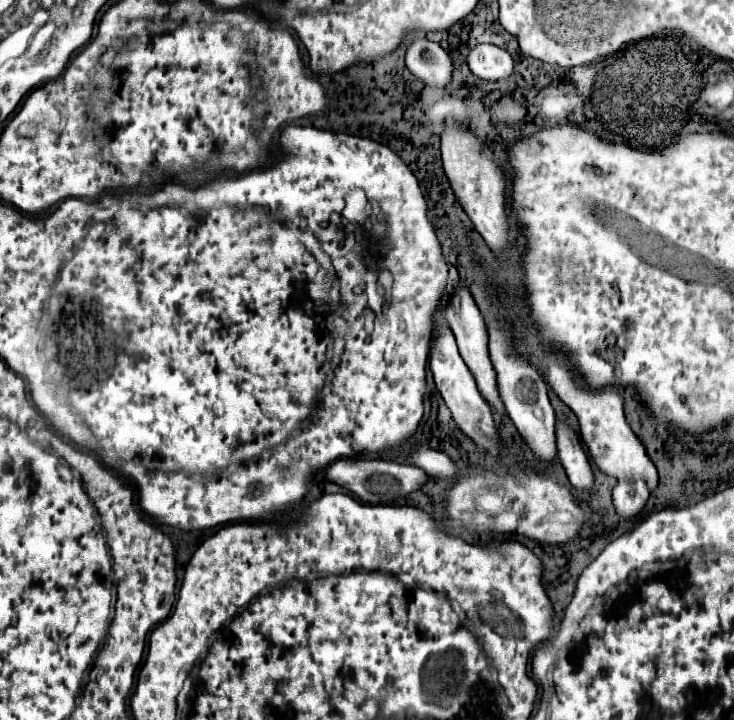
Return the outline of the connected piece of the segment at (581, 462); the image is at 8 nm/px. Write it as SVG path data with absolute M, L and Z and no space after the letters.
M557 423L557 449L559 461L565 467L571 485L577 491L589 491L593 487L593 471L589 465L589 457L585 455L577 435L563 423Z

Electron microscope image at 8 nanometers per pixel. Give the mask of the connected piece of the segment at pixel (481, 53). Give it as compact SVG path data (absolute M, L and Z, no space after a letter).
M477 45L475 49L471 49L467 63L473 75L485 81L507 79L513 73L511 55L495 45Z

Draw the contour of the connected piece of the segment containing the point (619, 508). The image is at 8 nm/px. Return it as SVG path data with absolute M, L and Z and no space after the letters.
M633 481L633 483L617 483L613 489L613 505L619 517L631 519L641 513L649 499L649 489L645 481Z

